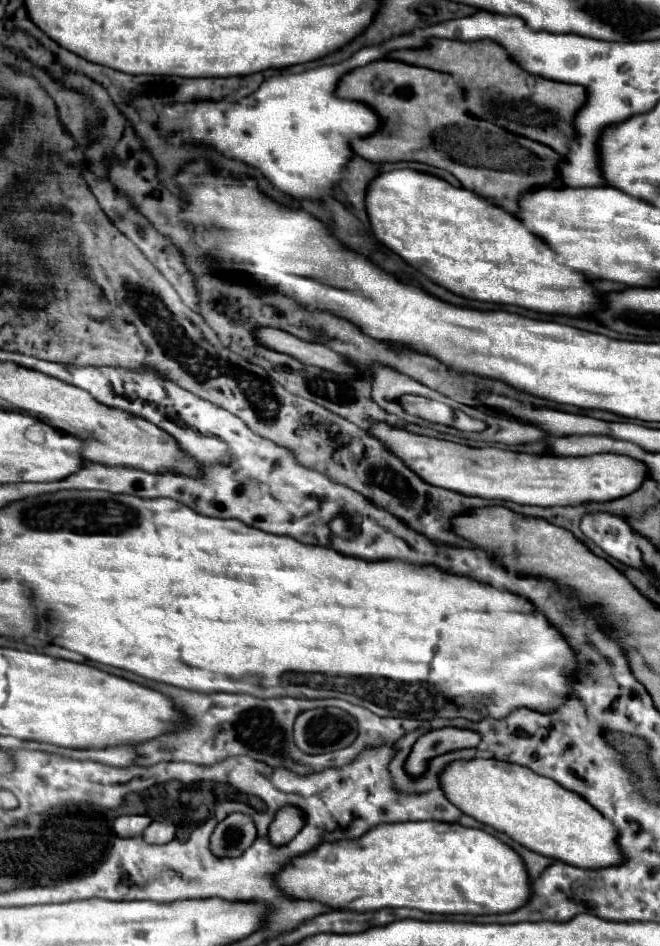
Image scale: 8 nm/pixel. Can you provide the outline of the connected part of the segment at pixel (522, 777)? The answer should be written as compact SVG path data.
M482 758L454 760L440 772L438 780L442 792L450 802L456 804L458 810L462 810L466 816L472 816L474 820L486 826L492 826L498 832L504 832L514 842L522 844L532 852L582 868L604 868L622 862L622 854L618 852L616 844L616 828L604 816L600 816L600 812L596 812L590 804L586 804L586 800L580 800L578 794L562 788L558 782L544 778L524 766Z

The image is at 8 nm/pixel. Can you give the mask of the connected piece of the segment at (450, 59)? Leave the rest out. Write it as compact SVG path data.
M430 38L422 48L396 50L390 52L388 58L452 74L466 94L462 106L466 106L466 112L474 118L488 120L500 128L506 128L508 132L546 144L558 154L564 154L568 150L566 144L574 138L572 120L586 100L584 88L524 72L510 60L508 52L492 40L454 42Z

